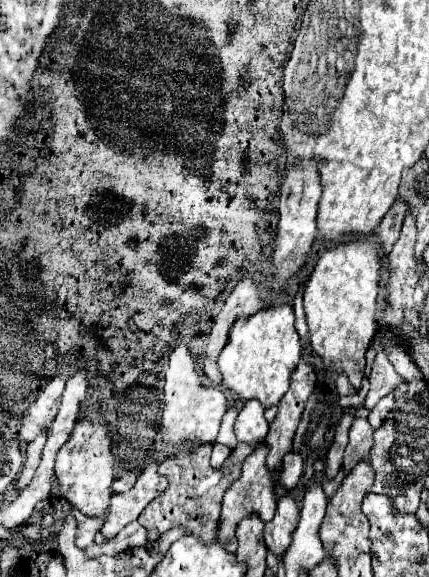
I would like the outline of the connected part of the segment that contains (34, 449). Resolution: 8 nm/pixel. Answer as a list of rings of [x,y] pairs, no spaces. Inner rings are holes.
[[[49,428],[43,429],[39,433],[39,436],[37,436],[37,438],[35,438],[31,444],[27,444],[27,448],[25,448],[27,460],[25,460],[25,468],[23,468],[21,476],[19,476],[17,488],[25,488],[25,486],[31,482],[31,478],[33,478],[33,474],[35,474],[37,466],[39,466],[41,452],[43,452],[43,448],[45,448],[45,442],[47,442],[47,434],[49,434]]]

